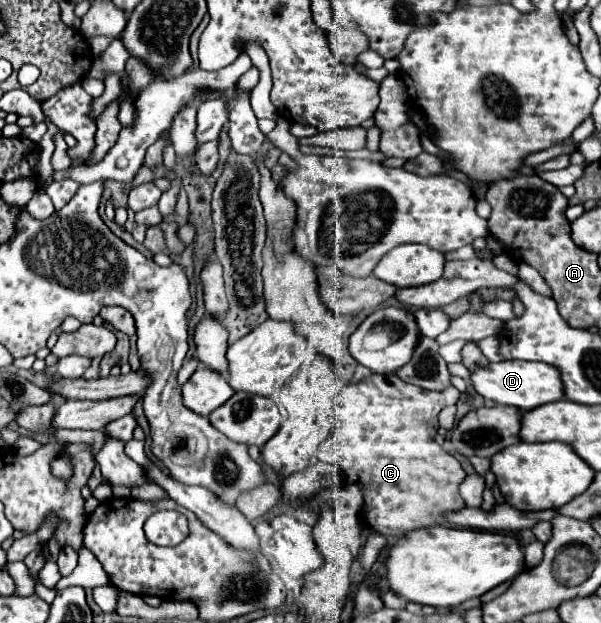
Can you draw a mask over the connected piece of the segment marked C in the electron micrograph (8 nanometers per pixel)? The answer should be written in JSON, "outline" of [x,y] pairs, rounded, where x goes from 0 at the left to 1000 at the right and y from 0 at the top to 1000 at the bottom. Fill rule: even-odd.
{"outline":[[[617,600],[594,616],[571,620],[557,636],[557,684],[551,700],[534,716],[534,738],[547,745],[564,745],[574,738],[591,738],[601,745],[597,774],[604,780],[604,835],[614,848],[641,860],[671,860],[691,848],[730,841],[730,819],[764,819],[774,812],[764,799],[764,774],[770,774],[774,758],[767,745],[744,729],[727,709],[724,697],[730,690],[730,661],[740,652],[757,648],[764,639],[760,623],[744,623],[737,629],[710,629],[671,613],[661,600]]]}

